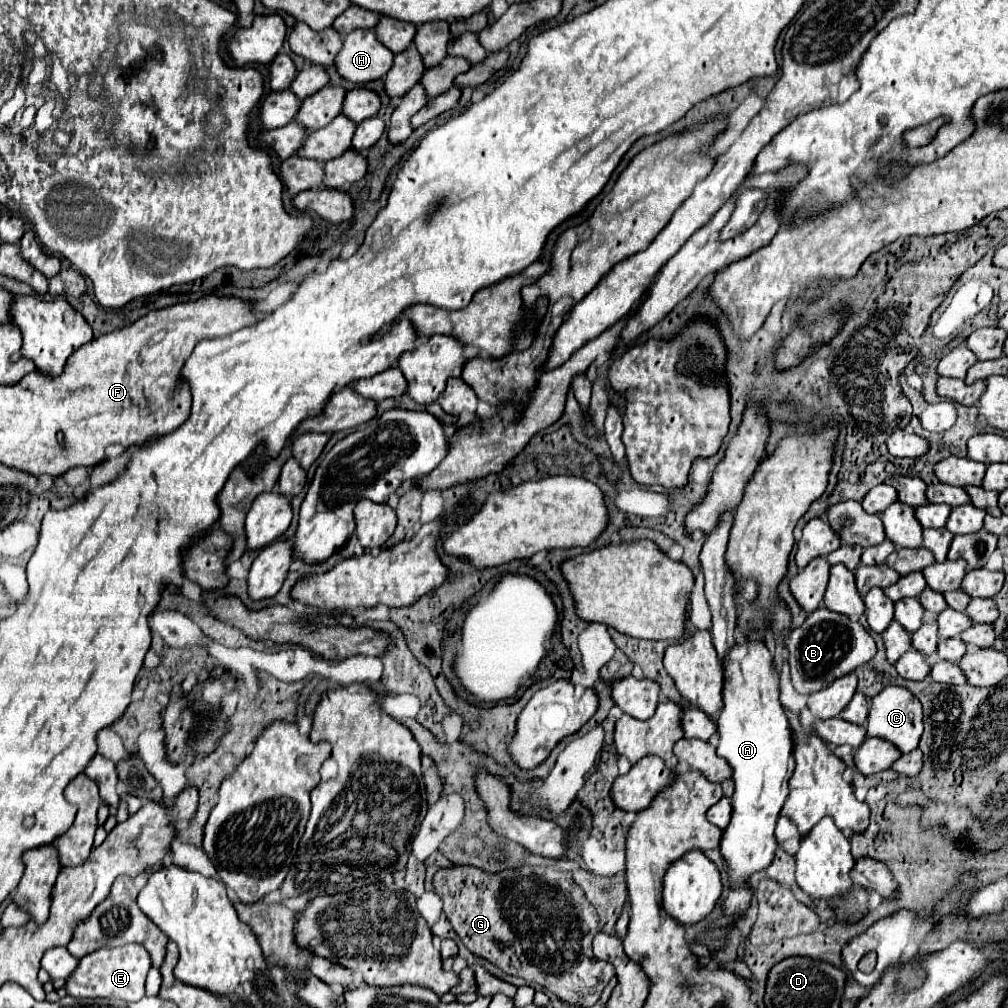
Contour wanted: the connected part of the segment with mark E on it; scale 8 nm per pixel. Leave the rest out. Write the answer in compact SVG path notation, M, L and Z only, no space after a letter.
M122 945L114 949L98 949L86 955L80 965L78 973L66 981L68 995L78 999L122 999L122 1001L140 1001L144 997L144 981L150 969L150 955L140 945Z

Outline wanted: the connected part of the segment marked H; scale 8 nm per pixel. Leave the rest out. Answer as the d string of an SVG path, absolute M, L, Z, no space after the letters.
M356 29L344 37L344 45L334 59L334 65L342 79L364 85L382 79L388 73L392 59L394 55L384 45L378 45L374 29Z

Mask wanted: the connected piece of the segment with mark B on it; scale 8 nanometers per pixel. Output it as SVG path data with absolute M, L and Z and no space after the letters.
M820 607L818 611L810 613L798 629L790 631L784 647L788 649L792 685L798 693L806 695L832 685L838 677L844 677L858 665L870 661L870 657L874 657L876 653L874 639L860 623L850 621L848 617L842 617L834 611L828 611L826 607Z

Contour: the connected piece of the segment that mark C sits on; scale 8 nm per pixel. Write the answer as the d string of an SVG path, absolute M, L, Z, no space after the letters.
M886 687L876 697L872 697L870 713L866 719L866 737L880 737L896 745L902 753L910 753L918 747L922 735L922 705L904 687Z

